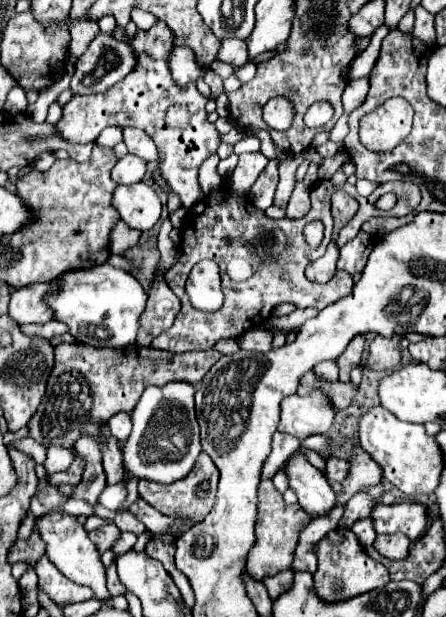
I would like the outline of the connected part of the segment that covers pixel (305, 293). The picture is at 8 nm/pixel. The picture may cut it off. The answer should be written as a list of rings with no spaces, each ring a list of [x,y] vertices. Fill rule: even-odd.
[[[319,181],[311,191],[313,209],[309,211],[309,215],[301,219],[279,219],[279,221],[267,219],[261,209],[253,207],[253,203],[249,203],[245,197],[237,197],[229,193],[227,189],[211,193],[201,203],[197,203],[197,207],[191,207],[181,225],[183,237],[181,237],[179,261],[165,275],[167,285],[181,299],[181,309],[175,317],[173,327],[163,331],[159,337],[155,337],[151,347],[173,351],[173,353],[211,349],[213,343],[217,343],[219,339],[235,337],[237,333],[251,329],[257,321],[265,321],[271,315],[271,309],[283,301],[293,303],[297,309],[313,307],[321,311],[325,305],[331,305],[337,299],[349,295],[349,291],[353,289],[353,277],[345,271],[337,271],[335,277],[323,285],[311,283],[305,277],[307,263],[311,263],[315,257],[321,257],[331,239],[333,221],[331,221],[329,199],[337,189],[343,189],[349,195],[353,195],[361,203],[361,209],[365,211],[365,213],[359,213],[363,217],[357,217],[357,229],[349,229],[347,231],[349,235],[341,235],[339,245],[343,245],[345,241],[351,241],[359,233],[361,225],[367,219],[377,215],[373,199],[361,197],[355,191],[355,187],[351,187],[349,183],[333,185],[331,181]],[[311,221],[321,221],[325,225],[323,241],[319,243],[319,247],[311,247],[303,235],[305,225]],[[201,259],[213,259],[221,267],[221,283],[223,283],[225,301],[221,309],[211,311],[211,313],[193,309],[187,293],[183,291],[189,271]]]

